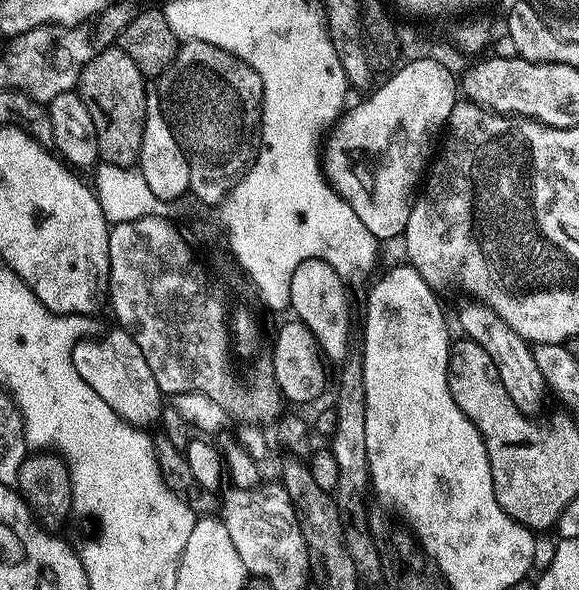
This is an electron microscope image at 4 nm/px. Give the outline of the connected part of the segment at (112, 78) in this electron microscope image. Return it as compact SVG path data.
M119 47L104 49L93 56L87 67L83 67L76 92L80 93L87 112L91 114L91 123L95 123L97 151L102 162L118 167L138 164L143 138L146 82L145 74L135 67L135 63L131 63L131 55Z

